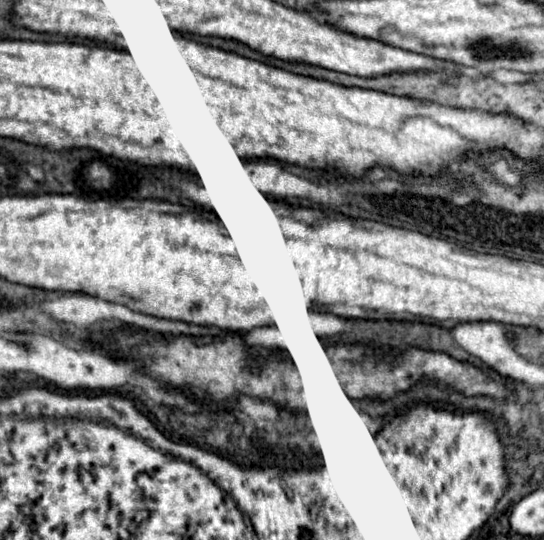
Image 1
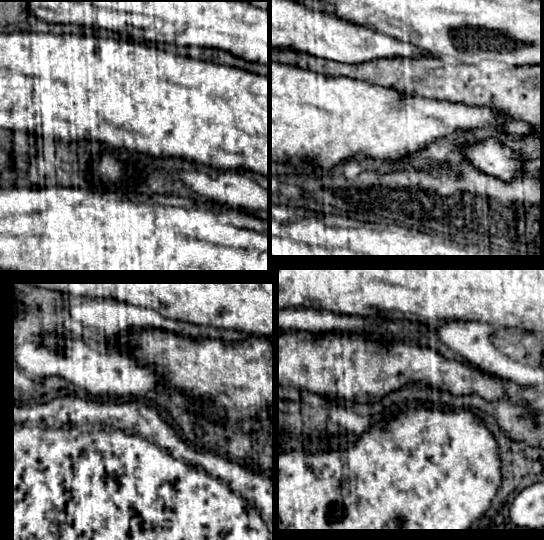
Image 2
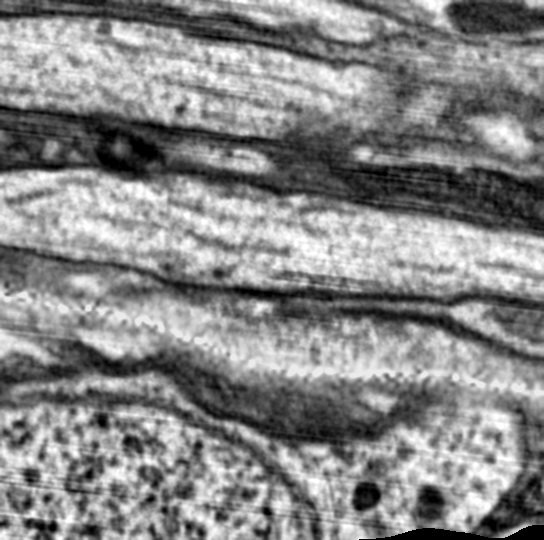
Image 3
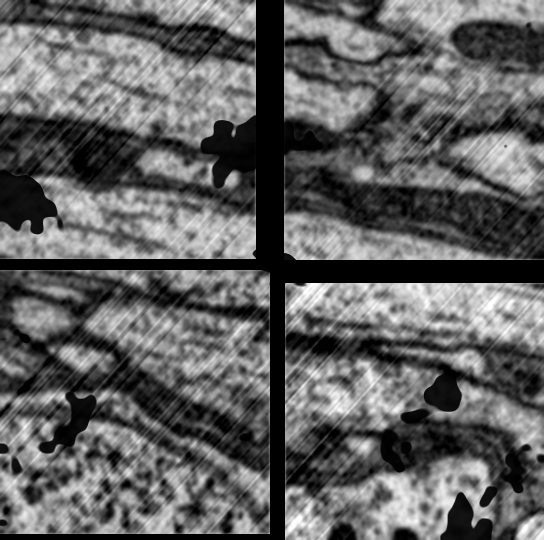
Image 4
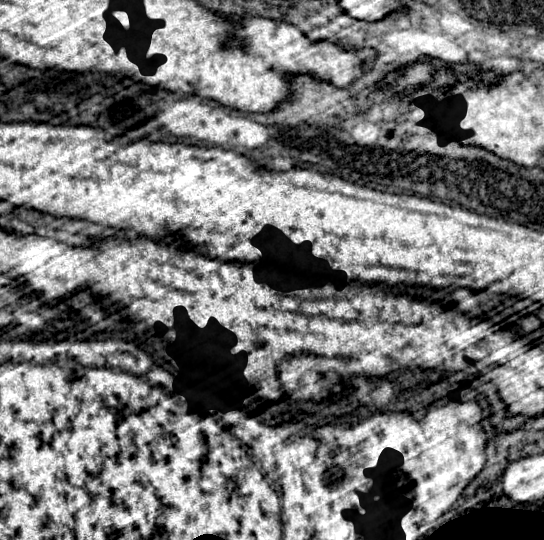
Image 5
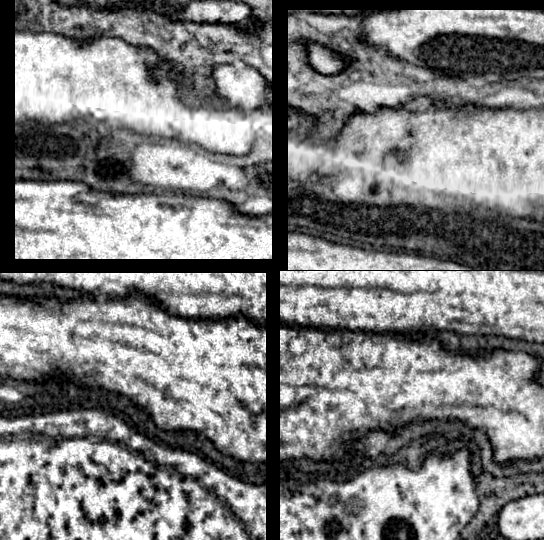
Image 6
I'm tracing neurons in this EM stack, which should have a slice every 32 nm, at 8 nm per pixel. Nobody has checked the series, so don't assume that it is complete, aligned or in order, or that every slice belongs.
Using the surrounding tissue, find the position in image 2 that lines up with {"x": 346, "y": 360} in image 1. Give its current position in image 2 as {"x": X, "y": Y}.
{"x": 339, "y": 355}

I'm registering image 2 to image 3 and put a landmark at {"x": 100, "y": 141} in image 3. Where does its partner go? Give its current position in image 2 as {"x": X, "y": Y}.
{"x": 87, "y": 163}

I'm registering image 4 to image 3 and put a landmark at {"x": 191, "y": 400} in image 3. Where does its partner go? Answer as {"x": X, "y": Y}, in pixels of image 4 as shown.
{"x": 155, "y": 416}

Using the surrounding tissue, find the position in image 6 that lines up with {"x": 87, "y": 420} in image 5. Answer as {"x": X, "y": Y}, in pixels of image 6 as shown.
{"x": 69, "y": 488}

